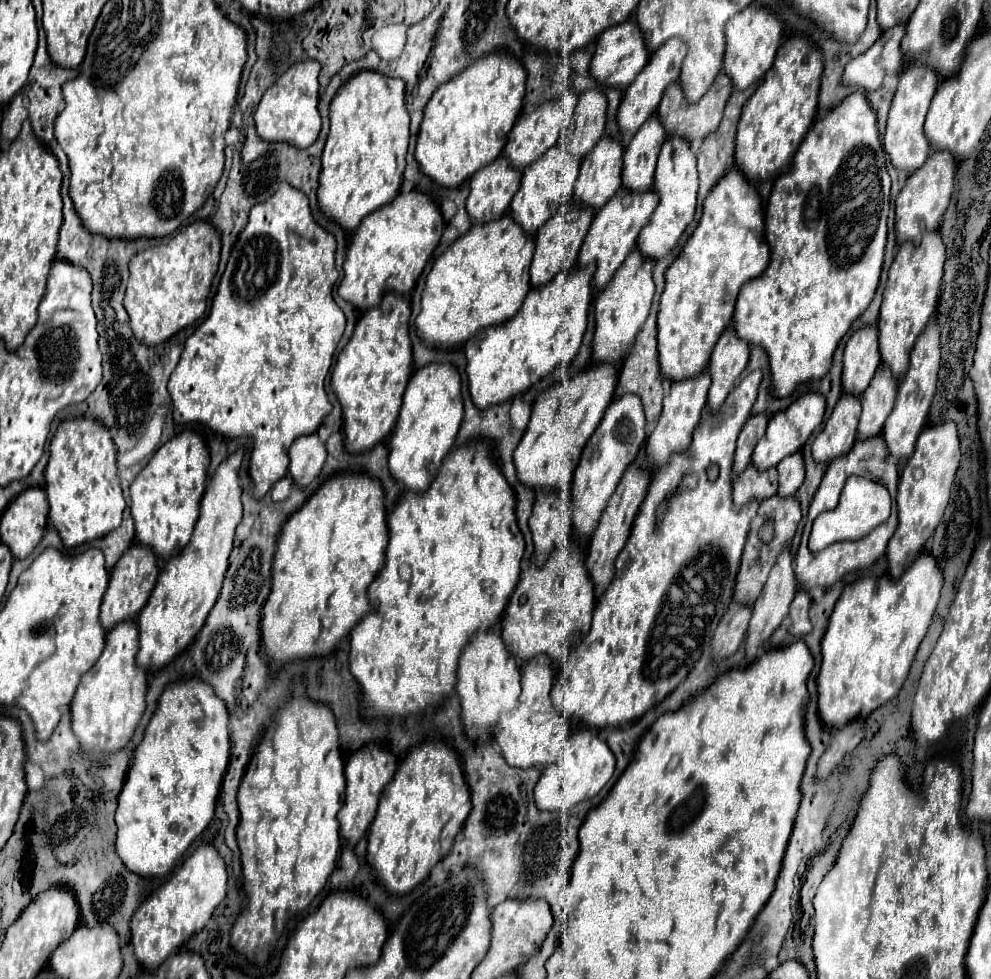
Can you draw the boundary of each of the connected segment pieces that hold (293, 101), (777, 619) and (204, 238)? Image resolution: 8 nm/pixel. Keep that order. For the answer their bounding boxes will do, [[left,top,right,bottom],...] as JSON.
[[255,60,321,148],[747,550,797,664],[123,220,219,346]]

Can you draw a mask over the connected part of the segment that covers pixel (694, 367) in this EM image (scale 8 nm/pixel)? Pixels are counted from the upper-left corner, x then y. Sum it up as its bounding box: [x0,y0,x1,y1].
[657,170,769,380]

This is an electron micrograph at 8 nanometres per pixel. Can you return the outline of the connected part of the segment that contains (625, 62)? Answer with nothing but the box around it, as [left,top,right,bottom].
[589,20,649,90]

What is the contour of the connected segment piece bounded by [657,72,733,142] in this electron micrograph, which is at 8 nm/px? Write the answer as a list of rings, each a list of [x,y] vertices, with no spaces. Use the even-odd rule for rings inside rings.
[[[721,72],[721,74],[715,78],[713,86],[707,90],[707,94],[705,94],[699,102],[689,104],[689,102],[685,100],[685,96],[683,96],[681,84],[679,84],[679,82],[673,82],[673,84],[665,90],[665,94],[663,94],[661,102],[659,102],[657,118],[661,120],[661,124],[663,124],[665,132],[667,132],[667,136],[681,136],[681,138],[685,138],[687,142],[701,142],[701,140],[707,138],[707,134],[711,134],[711,132],[719,126],[721,114],[723,114],[725,102],[727,102],[729,96],[731,96],[731,90],[733,90],[733,86],[731,86],[729,76]]]

